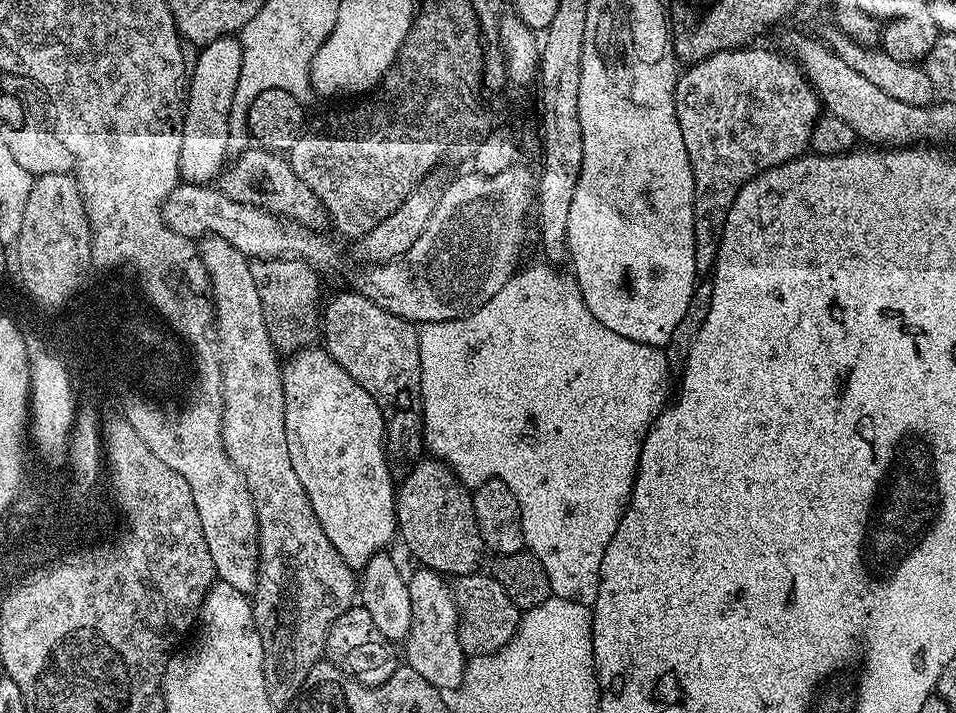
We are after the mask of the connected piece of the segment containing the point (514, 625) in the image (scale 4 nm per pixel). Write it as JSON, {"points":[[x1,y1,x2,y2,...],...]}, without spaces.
{"points":[[477,570,470,576,457,576,451,585,456,597,456,610,460,618,458,638,462,642,465,657,485,656,502,650,514,638,520,625,521,609,510,602,510,594,502,590,500,583,483,571]]}

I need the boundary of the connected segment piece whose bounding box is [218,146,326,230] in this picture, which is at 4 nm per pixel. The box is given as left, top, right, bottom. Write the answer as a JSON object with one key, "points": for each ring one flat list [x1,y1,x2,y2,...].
{"points":[[251,146,244,154,236,160,231,161,218,177,218,187,226,194,226,198,234,198,234,202,252,204,255,208,266,210,275,216,281,216,283,220,293,220,307,228,317,230,323,229,326,224,326,213,322,201,298,178,298,174,292,172,292,165,287,159,283,160,281,153,276,150,269,150,263,146]]}

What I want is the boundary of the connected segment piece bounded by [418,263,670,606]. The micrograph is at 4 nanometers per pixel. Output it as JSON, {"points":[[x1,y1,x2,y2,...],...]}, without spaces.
{"points":[[547,263,536,264,533,268,521,267,508,281,506,286,502,286,502,290,498,290,498,294,494,294,494,298,490,298,490,302,486,302,478,310,474,310,469,316,463,316,457,320,447,320,446,322,430,322,423,325,419,329,420,333,420,399,418,401,419,411,422,413,424,421,424,448,427,449,435,459,441,460,442,463,448,465,448,469,455,474,457,480,469,490,475,490,487,480,499,480,505,475,504,471,508,468,508,448,512,448,512,476,510,475,510,483,512,493,518,498,518,506,522,514,522,530,524,531,524,547,527,551,534,553,538,558,538,562,542,562,542,570,546,570,546,574,550,578,550,586,552,587,552,596,557,600,569,600,570,602,578,602,579,604,595,605,598,598,598,586,600,585,600,567,602,566,602,558,606,554,606,546,610,542,610,538,614,538,614,530,620,525,620,520,624,516,624,510,628,507,628,499,632,497,632,487,636,481,636,471,640,465,640,451,644,445,644,439,648,433,648,429,652,427,657,416,670,400,670,388,668,392,668,371,670,365,664,348,655,348,654,346,646,346,642,342,630,342,630,338,622,338,622,334,614,334,614,330,606,330,606,326,602,326,602,322,598,322,598,318,594,318,594,314,590,314,590,310,586,306,586,302,582,298,582,294,578,290,575,279,571,275,563,276,560,272,555,272]]}

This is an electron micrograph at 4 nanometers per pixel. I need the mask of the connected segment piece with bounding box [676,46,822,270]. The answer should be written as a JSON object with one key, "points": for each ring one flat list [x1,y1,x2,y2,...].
{"points":[[745,46,732,48,728,52,715,52,713,56,707,56,706,59,699,60,696,64,687,65,679,73,676,82,676,117,678,126,682,130,682,142,686,142,686,154,690,154,690,170,694,170,694,242,696,243,696,267,700,270,713,267,716,250,724,233,726,214,730,210,738,190,742,190,742,186,747,180,752,180,760,172,765,172,767,168,785,164,805,155,810,148,812,128,822,115,820,98,817,96,815,88,809,84,808,77,804,75,799,63,787,55,779,56,778,53,771,52,768,48,756,47]]}

